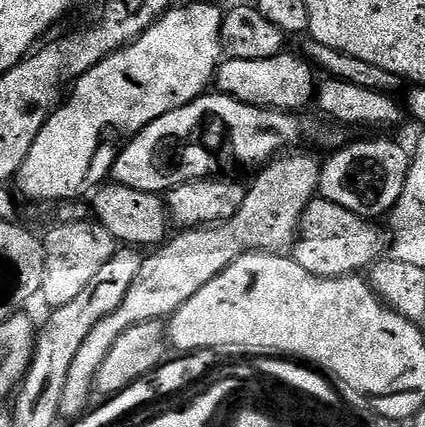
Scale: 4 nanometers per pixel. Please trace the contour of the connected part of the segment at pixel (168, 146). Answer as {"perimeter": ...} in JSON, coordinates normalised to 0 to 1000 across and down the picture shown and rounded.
{"perimeter":[[[482,215],[447,244],[409,262],[391,262],[391,272],[372,272],[372,281],[308,316],[292,354],[285,361],[280,354],[261,382],[261,424],[325,450],[384,457],[414,436],[487,419],[496,410],[489,405],[499,398],[499,361],[461,326],[461,302],[471,295],[471,276],[480,274],[508,274],[513,283],[527,286],[546,321],[548,356],[574,379],[628,384],[661,356],[694,344],[687,340],[715,314],[715,295],[696,279],[704,274],[694,265],[581,248],[539,220]]]}

